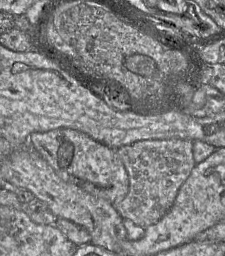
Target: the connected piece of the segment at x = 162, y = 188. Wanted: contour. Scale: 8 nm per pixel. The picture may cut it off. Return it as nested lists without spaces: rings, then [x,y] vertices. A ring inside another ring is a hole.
[[[185,139],[141,140],[117,149],[129,177],[126,197],[115,203],[123,219],[147,228],[157,223],[173,206],[179,189],[196,165],[193,141]]]

